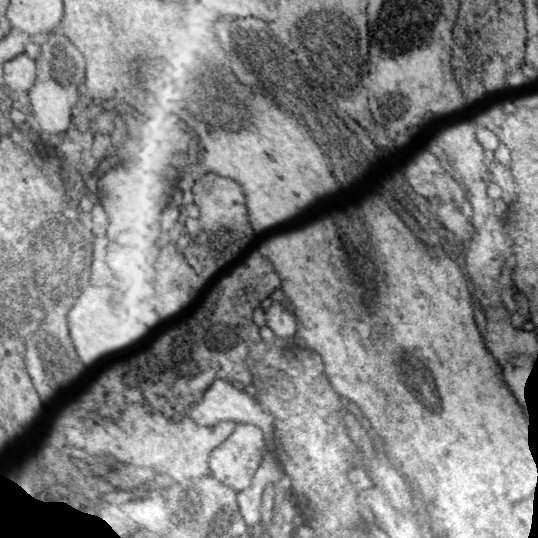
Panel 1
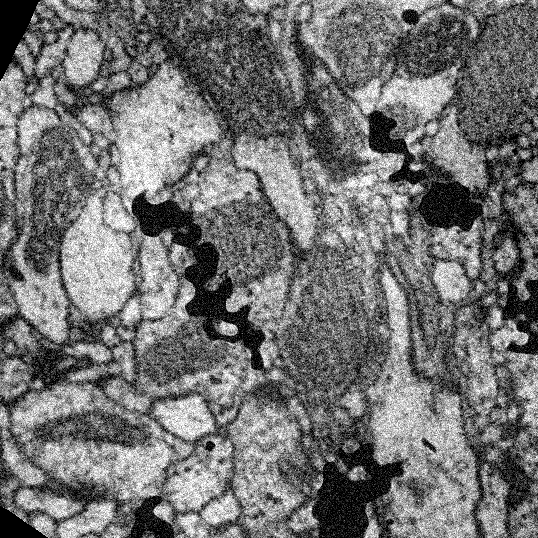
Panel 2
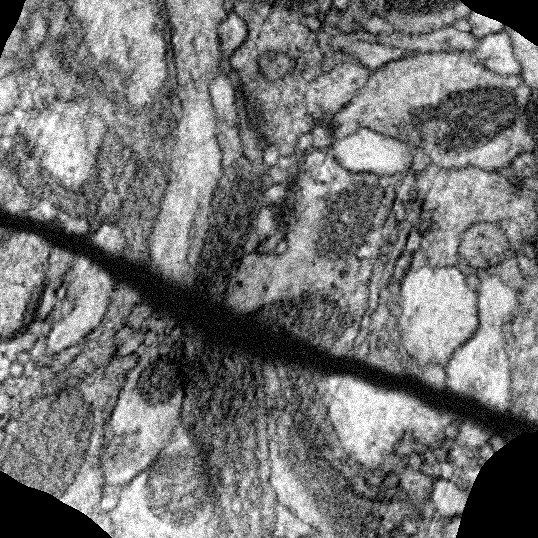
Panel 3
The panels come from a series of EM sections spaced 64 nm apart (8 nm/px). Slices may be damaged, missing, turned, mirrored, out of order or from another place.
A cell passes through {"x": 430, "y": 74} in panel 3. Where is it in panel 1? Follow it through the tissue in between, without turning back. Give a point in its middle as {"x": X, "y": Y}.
{"x": 143, "y": 439}

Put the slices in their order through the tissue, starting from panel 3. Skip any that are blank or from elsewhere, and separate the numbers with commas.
3, 2, 1

